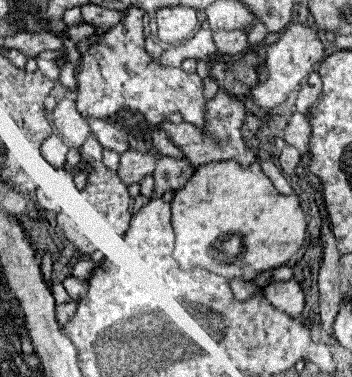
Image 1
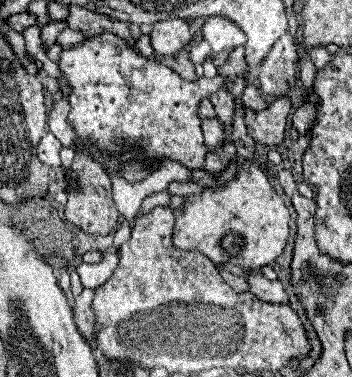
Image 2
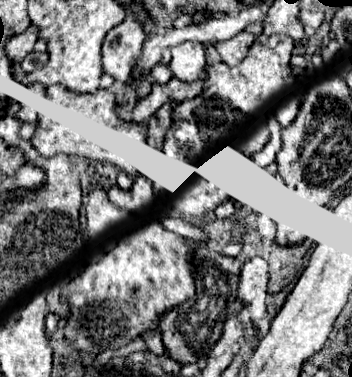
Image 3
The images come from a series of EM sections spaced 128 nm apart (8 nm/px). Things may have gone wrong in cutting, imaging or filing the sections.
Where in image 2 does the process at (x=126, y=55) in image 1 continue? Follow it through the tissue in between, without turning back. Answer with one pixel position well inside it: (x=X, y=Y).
(x=123, y=108)

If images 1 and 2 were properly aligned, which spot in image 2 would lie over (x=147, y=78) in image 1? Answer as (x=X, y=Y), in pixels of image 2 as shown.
(x=136, y=88)

